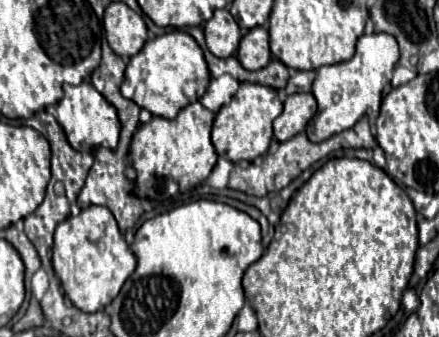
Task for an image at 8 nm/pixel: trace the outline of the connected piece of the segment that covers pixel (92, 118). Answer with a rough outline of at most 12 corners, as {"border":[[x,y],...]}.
{"border":[[65,84],[57,120],[75,150],[113,150],[117,110],[91,84]]}

